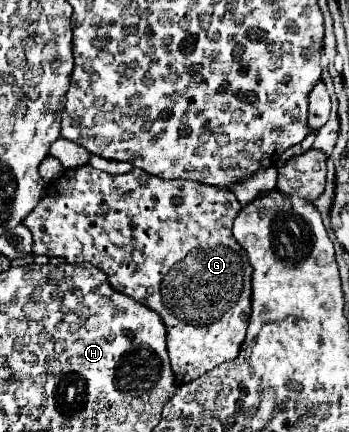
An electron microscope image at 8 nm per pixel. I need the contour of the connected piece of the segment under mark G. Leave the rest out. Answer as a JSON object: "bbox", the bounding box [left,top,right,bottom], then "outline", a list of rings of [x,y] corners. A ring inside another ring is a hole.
{"bbox":[22,165,252,383],"outline":[[[82,165],[78,169],[66,169],[58,179],[54,179],[54,183],[48,183],[44,199],[22,219],[22,225],[26,225],[32,233],[32,239],[34,239],[32,253],[34,255],[62,257],[68,263],[90,263],[106,273],[112,289],[126,293],[126,295],[134,297],[136,301],[144,303],[146,307],[150,307],[152,311],[156,311],[160,315],[162,323],[166,325],[166,333],[168,333],[166,343],[168,343],[172,371],[174,371],[178,383],[190,383],[190,381],[198,379],[200,375],[208,373],[210,369],[222,365],[224,361],[236,359],[240,353],[240,345],[246,337],[246,327],[248,327],[250,307],[252,307],[250,305],[252,267],[250,267],[246,251],[238,245],[238,241],[232,235],[232,223],[234,223],[236,215],[240,213],[240,209],[242,209],[242,205],[238,203],[236,195],[232,191],[222,191],[220,187],[202,187],[202,183],[192,183],[192,181],[184,181],[184,179],[164,181],[154,175],[146,175],[146,171],[140,171],[140,169],[132,169],[130,173],[124,173],[124,175],[108,175],[104,171],[94,169],[92,165]]]}

